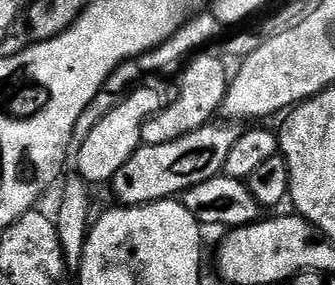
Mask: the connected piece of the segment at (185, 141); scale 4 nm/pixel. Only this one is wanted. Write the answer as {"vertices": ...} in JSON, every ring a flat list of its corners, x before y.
{"vertices":[[210,125,195,129,195,133,187,133,167,145,142,145,115,173,111,180,116,202,123,207,142,207,148,203,158,203,160,199,181,197,193,186,208,179,220,176,225,169,227,153,231,153,231,145,235,145,239,134,233,125]]}

